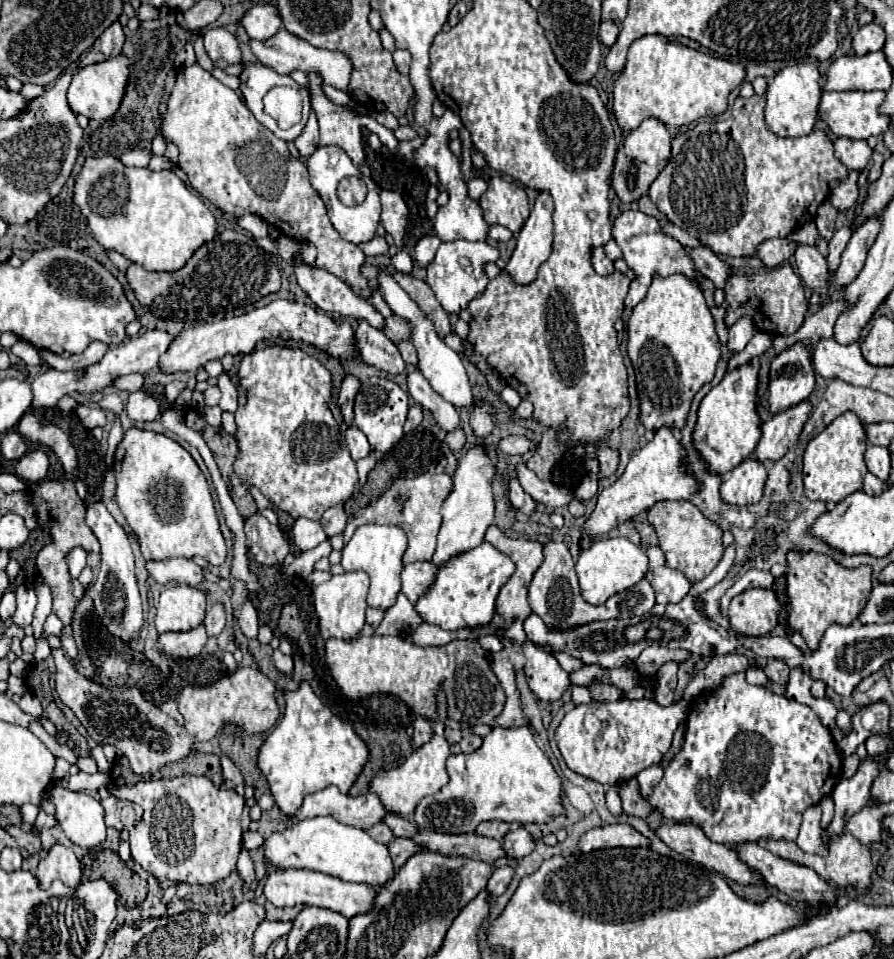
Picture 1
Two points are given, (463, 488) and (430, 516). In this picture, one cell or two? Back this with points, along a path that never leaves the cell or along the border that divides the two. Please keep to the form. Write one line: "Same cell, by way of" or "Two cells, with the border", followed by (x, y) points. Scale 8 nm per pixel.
Two cells, with the border (431, 561), (437, 546), (437, 535), (442, 523), (441, 507), (442, 504), (446, 501), (446, 498), (452, 493), (453, 490), (452, 478)

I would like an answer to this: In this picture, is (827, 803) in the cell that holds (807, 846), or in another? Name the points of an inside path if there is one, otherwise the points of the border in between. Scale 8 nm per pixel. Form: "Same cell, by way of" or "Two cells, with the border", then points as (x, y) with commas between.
Two cells, with the border (819, 804), (821, 806), (822, 811), (821, 825), (824, 830)

